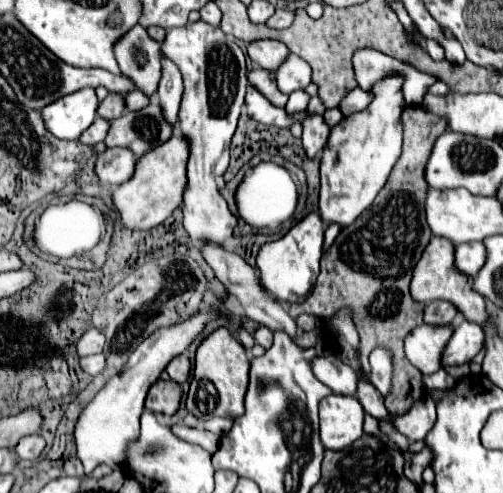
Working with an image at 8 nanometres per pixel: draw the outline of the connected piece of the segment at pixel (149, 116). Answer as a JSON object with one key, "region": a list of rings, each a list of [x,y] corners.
{"region":[[[151,100],[143,110],[125,112],[121,118],[111,120],[111,132],[107,134],[105,144],[107,148],[131,148],[137,156],[143,156],[155,146],[167,142],[173,130],[175,128],[163,118],[161,106]]]}

